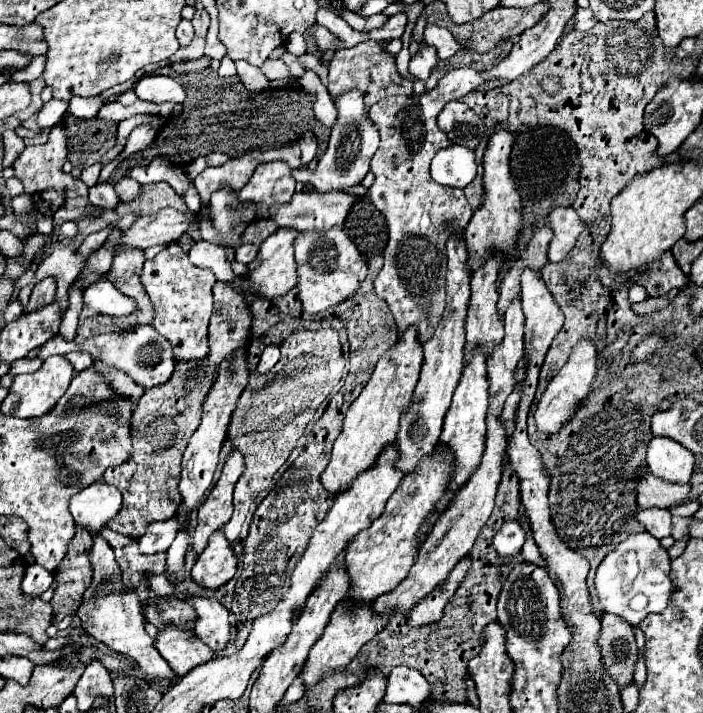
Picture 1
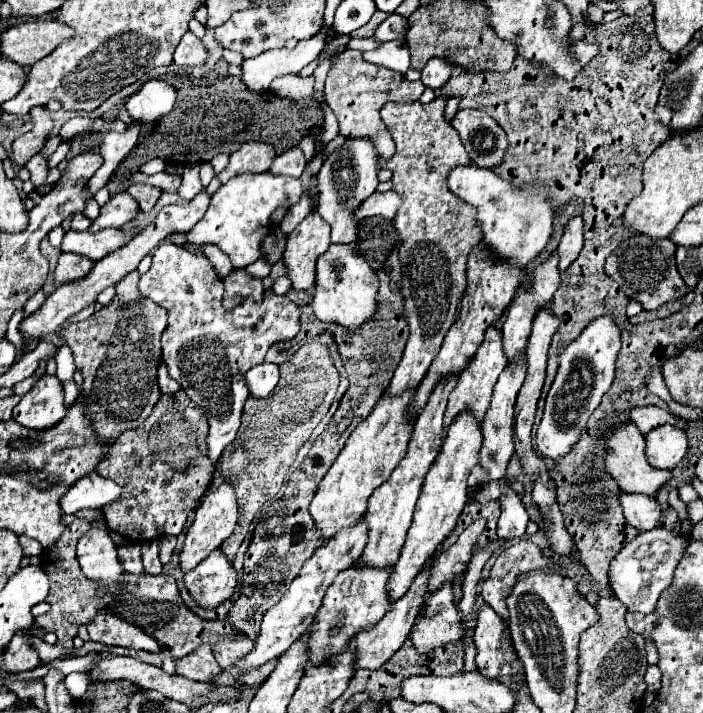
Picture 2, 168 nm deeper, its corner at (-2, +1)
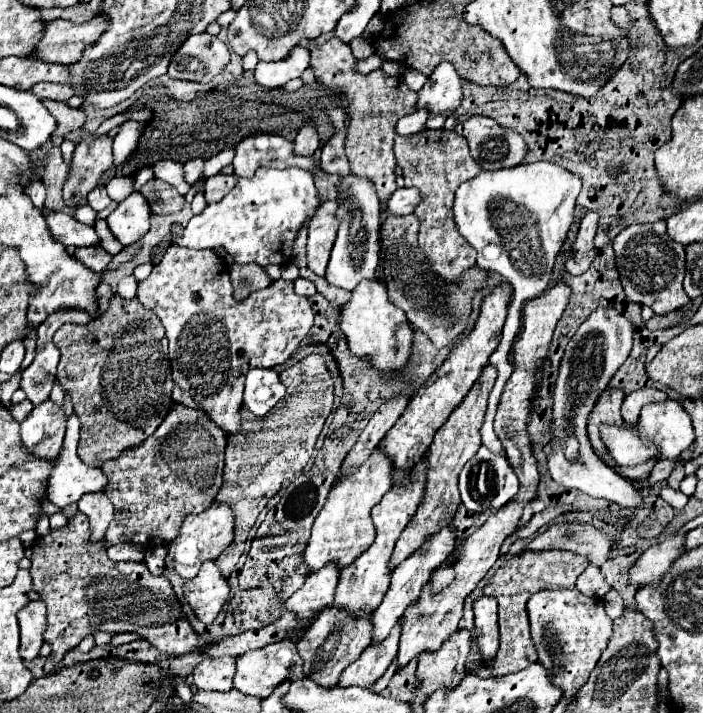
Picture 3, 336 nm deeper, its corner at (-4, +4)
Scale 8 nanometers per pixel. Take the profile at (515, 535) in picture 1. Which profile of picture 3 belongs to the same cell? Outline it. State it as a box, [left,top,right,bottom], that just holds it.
[460,446,518,512]

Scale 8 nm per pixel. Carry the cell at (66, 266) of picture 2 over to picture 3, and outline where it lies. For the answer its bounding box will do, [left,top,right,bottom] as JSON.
[74,246,112,272]

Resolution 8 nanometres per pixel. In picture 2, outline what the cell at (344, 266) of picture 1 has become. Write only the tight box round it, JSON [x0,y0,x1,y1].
[312,245,378,333]

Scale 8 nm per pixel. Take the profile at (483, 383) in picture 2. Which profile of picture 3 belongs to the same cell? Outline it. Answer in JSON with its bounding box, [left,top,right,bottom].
[390,364,496,568]

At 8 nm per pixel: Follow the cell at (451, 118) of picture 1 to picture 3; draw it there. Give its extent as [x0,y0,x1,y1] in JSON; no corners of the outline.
[454,116,526,170]

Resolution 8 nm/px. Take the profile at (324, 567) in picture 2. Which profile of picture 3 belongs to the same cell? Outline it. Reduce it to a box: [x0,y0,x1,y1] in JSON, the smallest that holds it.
[284,562,340,634]

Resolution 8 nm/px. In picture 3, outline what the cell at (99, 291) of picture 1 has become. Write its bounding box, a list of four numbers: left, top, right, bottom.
[116,276,136,298]

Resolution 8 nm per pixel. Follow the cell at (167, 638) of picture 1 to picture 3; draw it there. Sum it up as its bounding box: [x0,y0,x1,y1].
[194,656,234,690]

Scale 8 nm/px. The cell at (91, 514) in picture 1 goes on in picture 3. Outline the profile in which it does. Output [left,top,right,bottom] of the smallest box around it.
[48,412,108,508]

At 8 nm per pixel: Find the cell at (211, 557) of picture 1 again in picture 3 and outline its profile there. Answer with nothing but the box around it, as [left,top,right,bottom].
[184,560,230,624]

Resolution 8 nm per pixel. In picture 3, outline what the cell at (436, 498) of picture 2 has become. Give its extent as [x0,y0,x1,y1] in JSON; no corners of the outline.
[372,524,456,642]

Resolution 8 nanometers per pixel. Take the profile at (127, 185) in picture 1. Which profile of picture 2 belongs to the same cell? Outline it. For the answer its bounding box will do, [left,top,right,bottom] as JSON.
[128,183,162,211]

